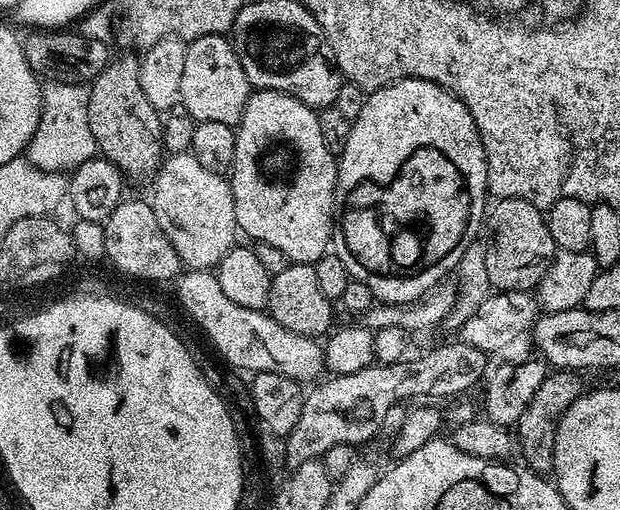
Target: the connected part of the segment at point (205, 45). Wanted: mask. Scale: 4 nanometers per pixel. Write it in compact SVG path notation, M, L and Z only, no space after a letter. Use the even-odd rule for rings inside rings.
M205 35L187 42L184 74L180 76L180 105L188 109L195 123L220 121L237 128L251 94L252 88L240 65L240 57L236 57L233 42L226 35Z

